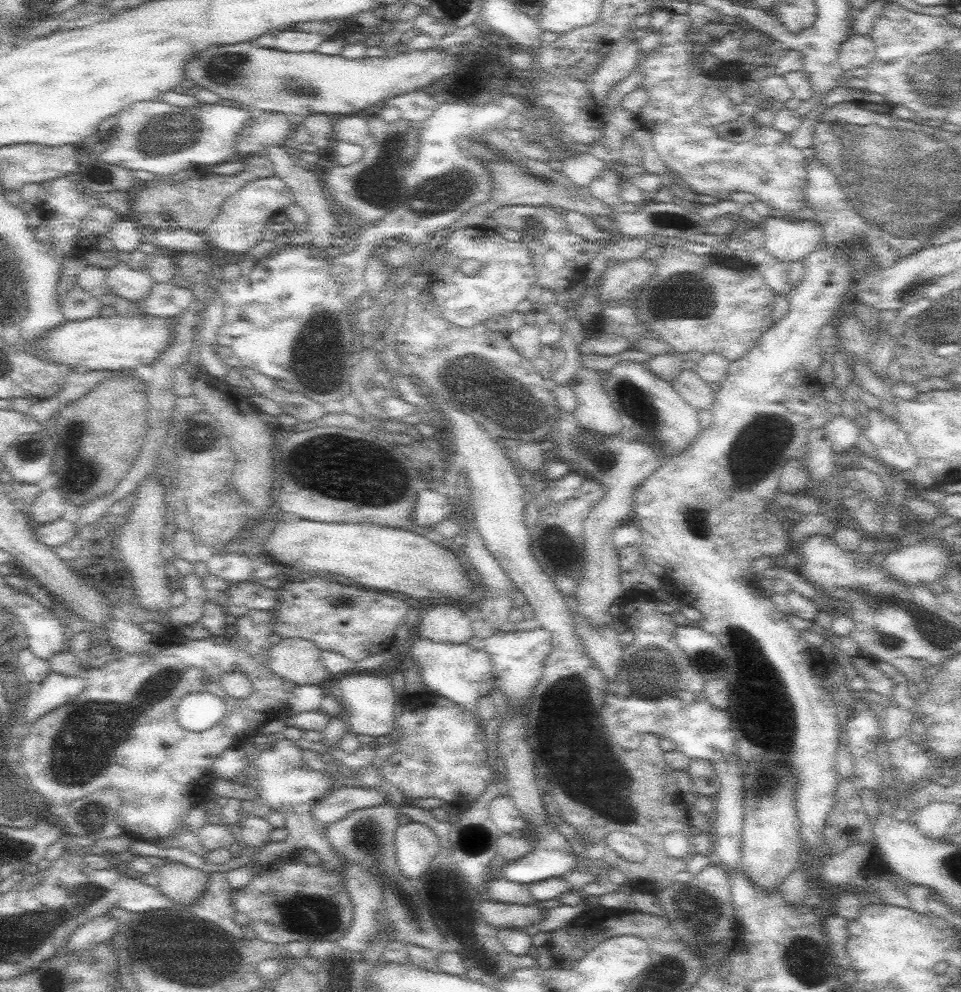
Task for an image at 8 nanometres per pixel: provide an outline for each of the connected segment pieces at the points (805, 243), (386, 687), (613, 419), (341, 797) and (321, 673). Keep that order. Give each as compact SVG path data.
M768 217L759 222L763 225L764 249L776 260L791 263L805 258L825 245L823 226L816 220L785 220L782 217Z
M388 670L355 671L340 677L342 694L352 712L346 717L347 722L351 726L350 730L362 740L376 740L374 736L388 736L396 727L399 703L396 703L397 694L392 680L390 680L390 676L386 676L388 672Z
M581 365L568 384L578 397L575 417L582 430L603 436L621 434L623 422L605 389L606 380L598 374L598 371Z
M340 787L331 789L314 807L314 816L326 826L343 819L352 810L388 801L381 787Z
M286 638L272 645L268 662L274 674L296 686L320 684L330 674L321 661L321 652L307 638Z

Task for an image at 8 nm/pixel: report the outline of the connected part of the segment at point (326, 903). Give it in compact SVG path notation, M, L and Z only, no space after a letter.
M301 858L254 875L246 886L231 892L234 908L248 917L249 931L264 942L286 945L295 941L335 942L349 930L354 905L337 870L308 865Z

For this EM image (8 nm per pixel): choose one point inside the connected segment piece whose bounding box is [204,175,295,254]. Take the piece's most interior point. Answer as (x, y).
(244, 217)

